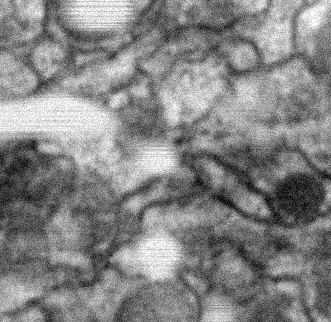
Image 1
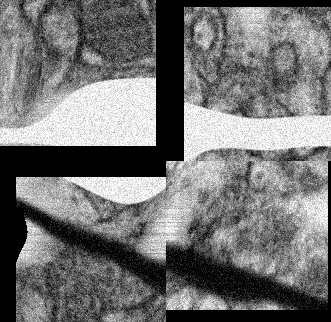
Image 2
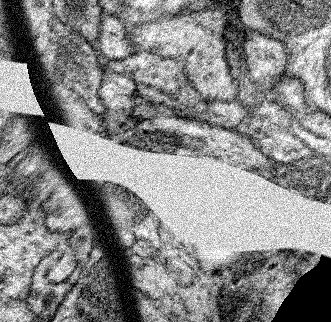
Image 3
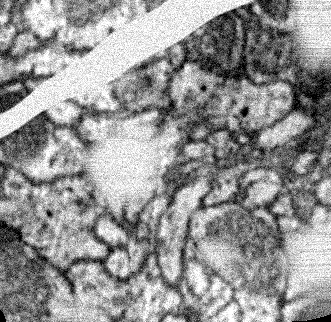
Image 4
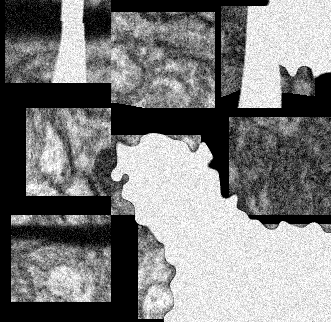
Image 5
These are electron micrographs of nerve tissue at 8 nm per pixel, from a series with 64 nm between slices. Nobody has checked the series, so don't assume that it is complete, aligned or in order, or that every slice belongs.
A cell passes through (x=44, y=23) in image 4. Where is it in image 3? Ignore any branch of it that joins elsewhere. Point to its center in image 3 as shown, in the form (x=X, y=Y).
(x=182, y=0)

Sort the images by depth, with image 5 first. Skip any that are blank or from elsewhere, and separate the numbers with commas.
5, 4, 1, 2, 3

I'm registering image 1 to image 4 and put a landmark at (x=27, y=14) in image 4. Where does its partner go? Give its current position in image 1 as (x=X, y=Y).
(x=255, y=283)

